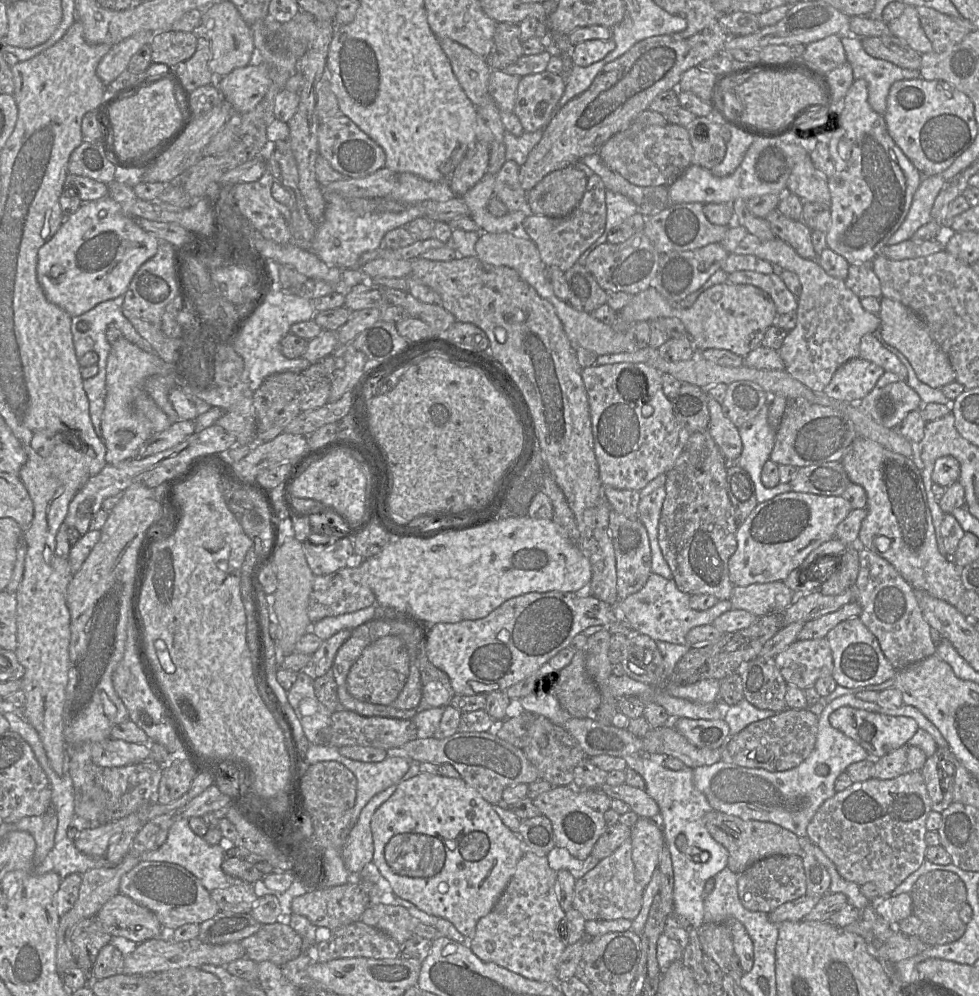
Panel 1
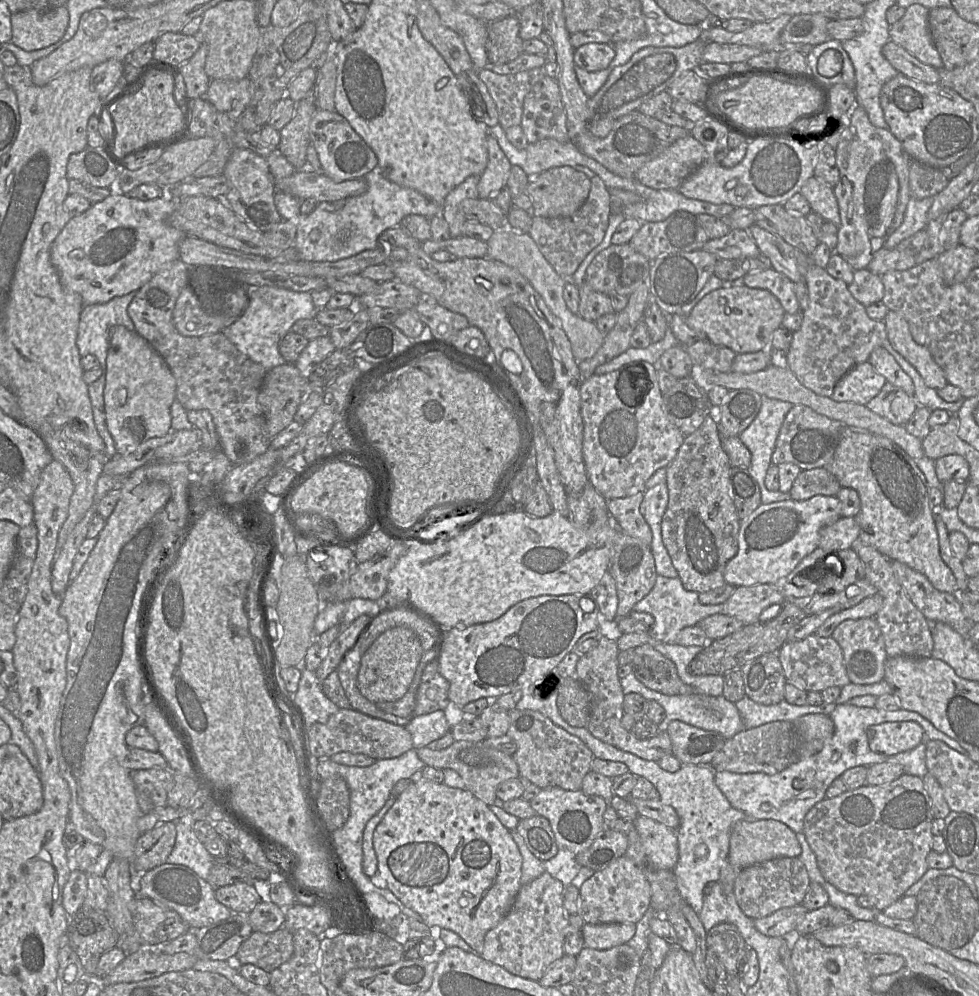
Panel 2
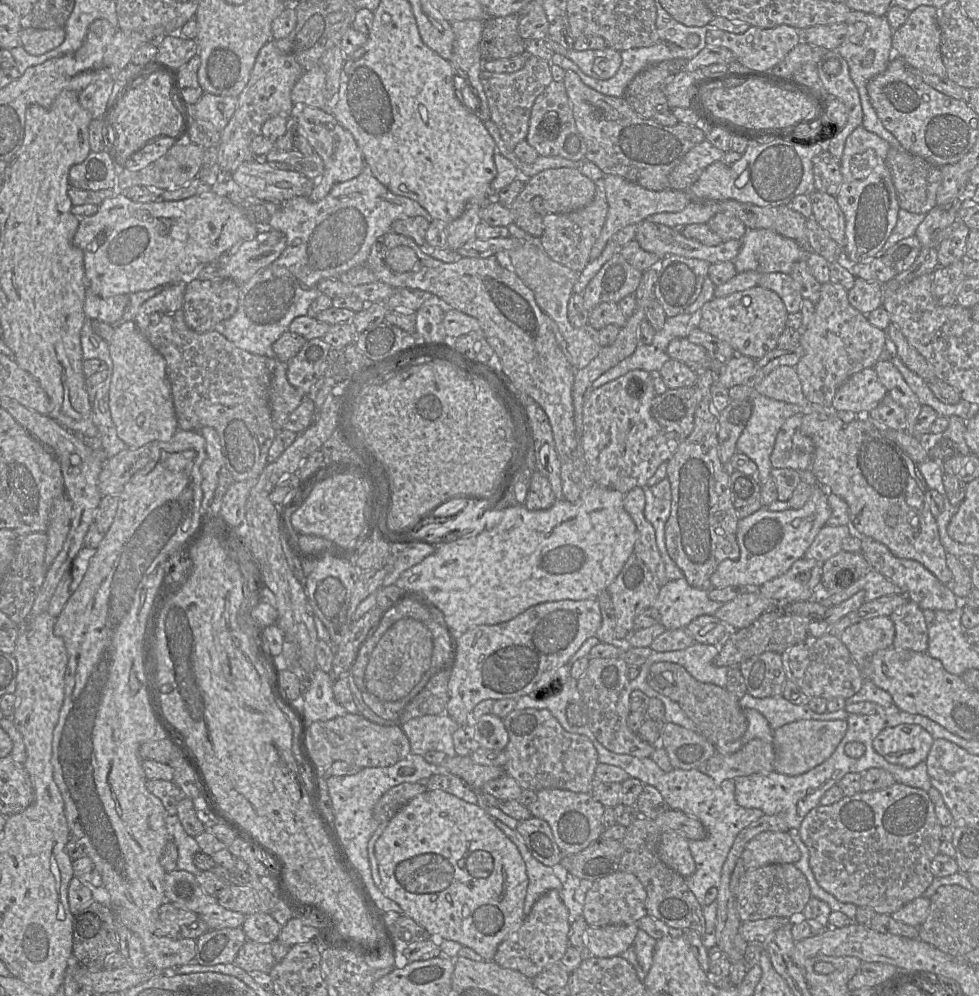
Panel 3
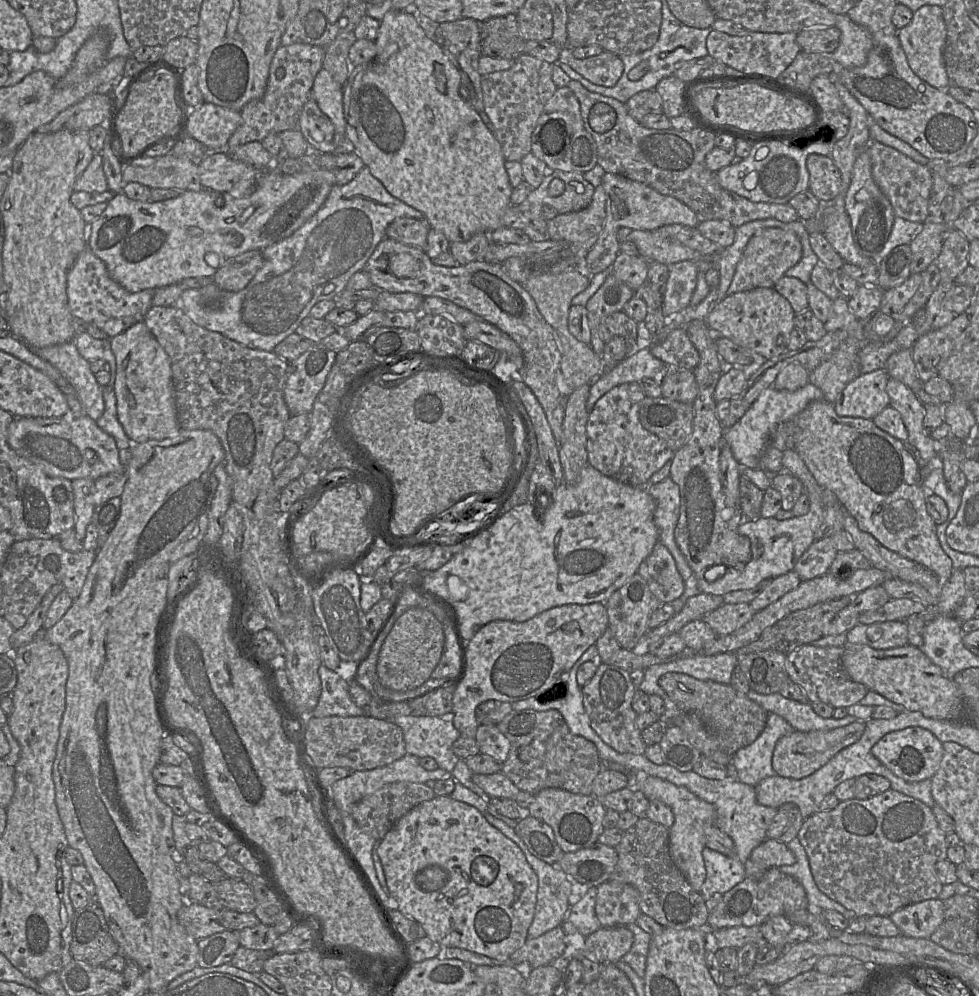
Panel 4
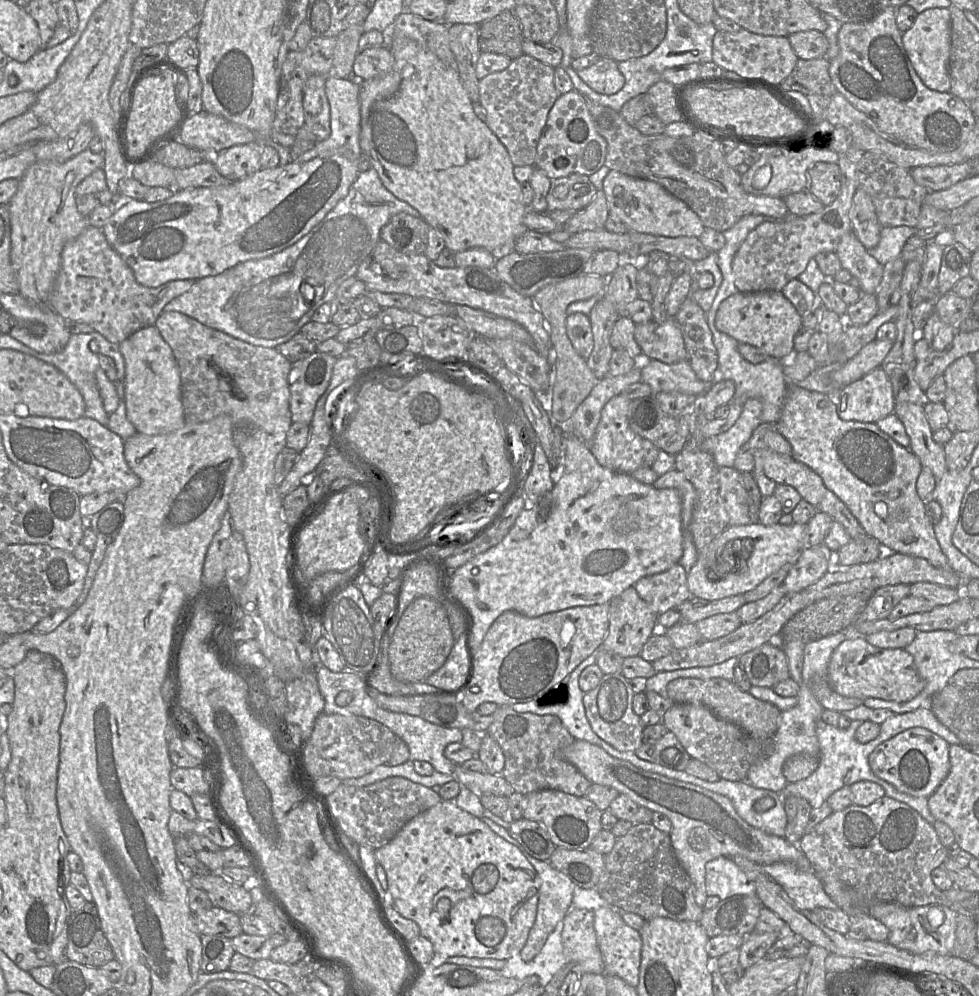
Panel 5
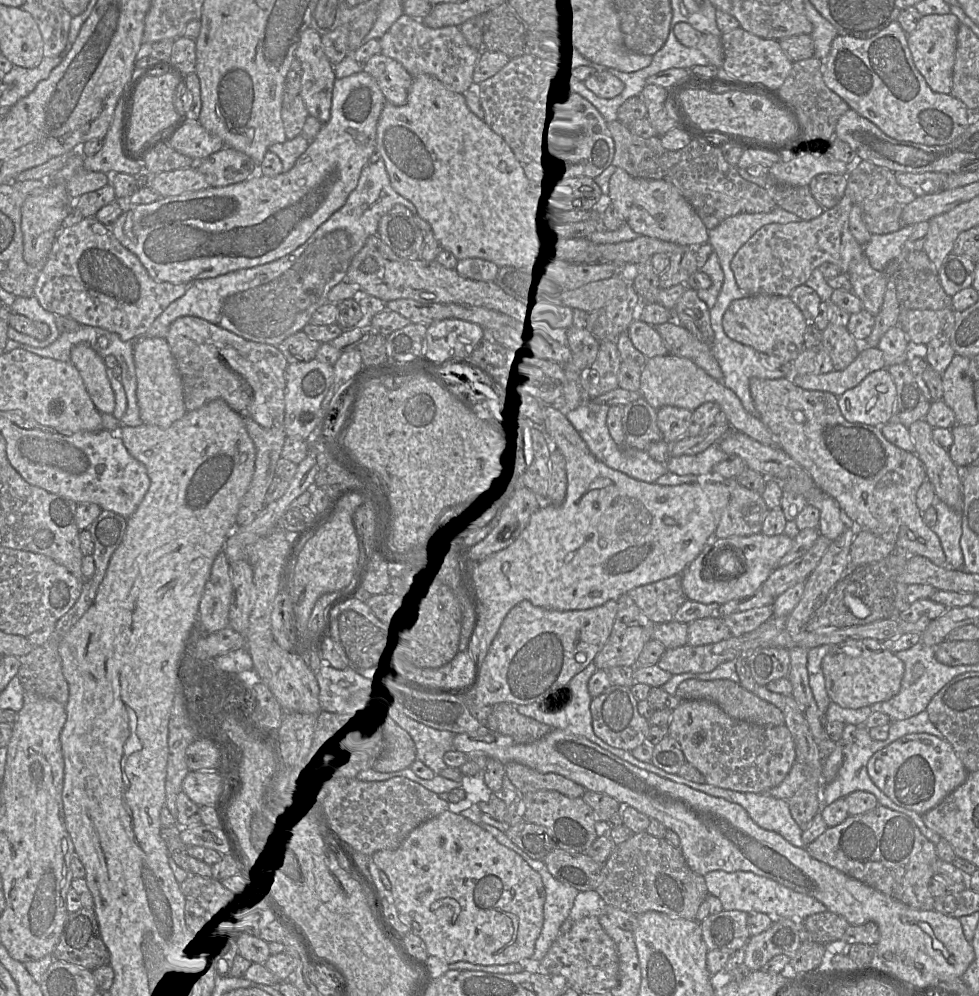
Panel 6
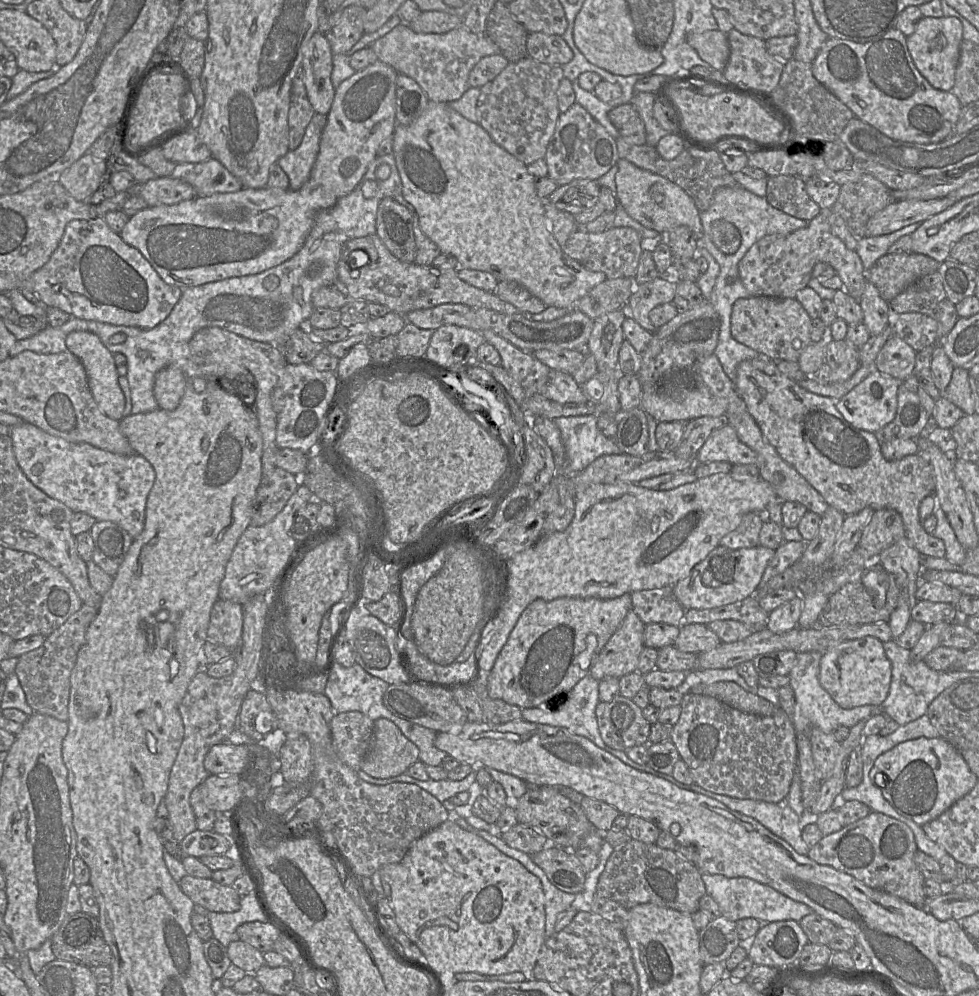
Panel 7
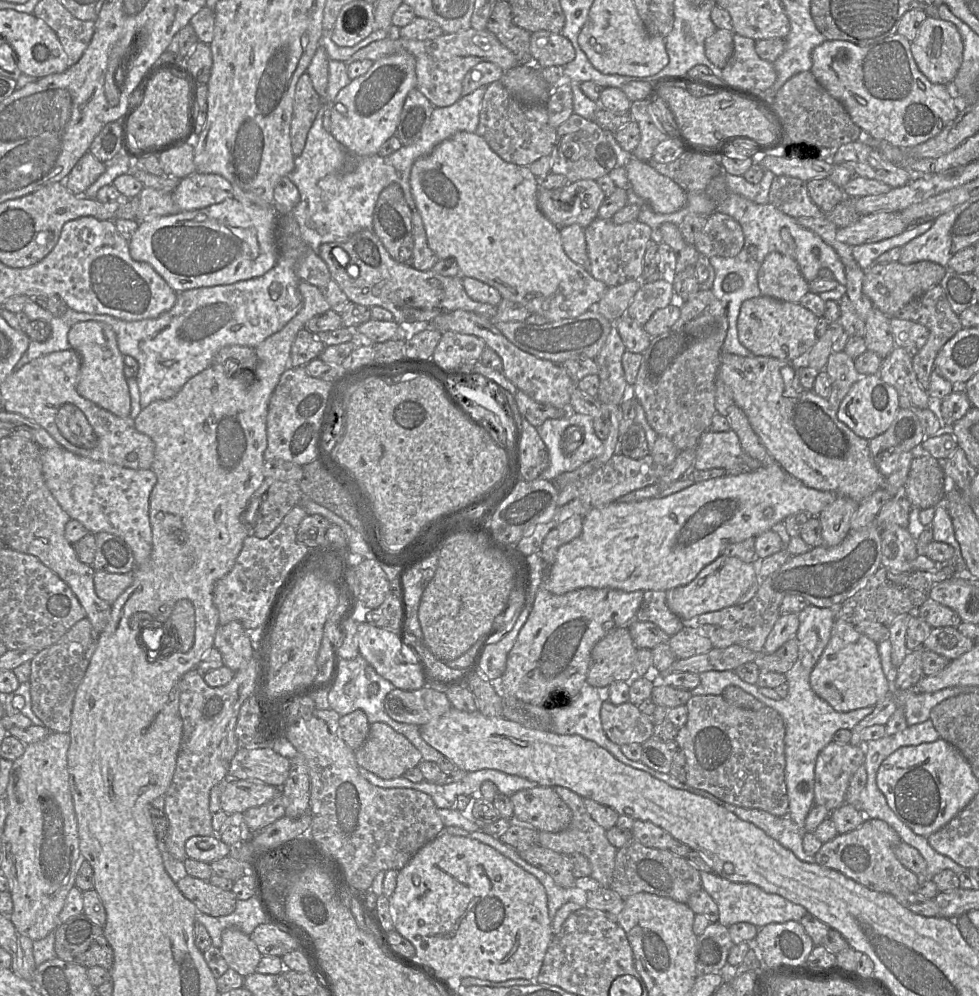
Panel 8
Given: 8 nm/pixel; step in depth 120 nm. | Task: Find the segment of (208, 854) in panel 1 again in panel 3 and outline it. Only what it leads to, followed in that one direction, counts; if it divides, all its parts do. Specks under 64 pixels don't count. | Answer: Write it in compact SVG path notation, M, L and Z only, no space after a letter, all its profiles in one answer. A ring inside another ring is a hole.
M168 815L166 823L168 832L172 836L178 851L177 869L190 872L196 876L200 870L195 866L193 857L201 850L195 838L186 833L177 815Z

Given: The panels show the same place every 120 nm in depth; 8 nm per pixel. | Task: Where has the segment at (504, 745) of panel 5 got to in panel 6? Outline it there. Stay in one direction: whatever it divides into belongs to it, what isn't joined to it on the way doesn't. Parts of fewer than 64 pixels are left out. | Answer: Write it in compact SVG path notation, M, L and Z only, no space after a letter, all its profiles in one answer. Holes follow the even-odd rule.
M511 703L494 704L485 726L493 732L512 737L518 743L537 741L552 730L549 725L520 714ZM516 762L504 765L505 775L515 786L518 794L553 790L570 798L578 798L586 791L583 786L559 774L540 773Z

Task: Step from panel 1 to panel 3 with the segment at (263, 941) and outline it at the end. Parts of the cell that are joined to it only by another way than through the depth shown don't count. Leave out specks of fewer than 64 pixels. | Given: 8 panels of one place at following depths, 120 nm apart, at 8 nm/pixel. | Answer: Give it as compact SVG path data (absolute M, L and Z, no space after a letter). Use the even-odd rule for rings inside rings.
M247 940L238 951L233 964L246 972L261 971L269 974L288 953L290 947L278 940L257 943Z

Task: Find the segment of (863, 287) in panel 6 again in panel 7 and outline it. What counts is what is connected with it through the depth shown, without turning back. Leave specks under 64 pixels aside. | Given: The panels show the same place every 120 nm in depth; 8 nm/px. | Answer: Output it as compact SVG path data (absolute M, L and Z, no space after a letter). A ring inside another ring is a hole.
M867 280L859 303L863 311L863 323L871 336L880 334L891 325L893 315L890 304L882 299L876 286Z

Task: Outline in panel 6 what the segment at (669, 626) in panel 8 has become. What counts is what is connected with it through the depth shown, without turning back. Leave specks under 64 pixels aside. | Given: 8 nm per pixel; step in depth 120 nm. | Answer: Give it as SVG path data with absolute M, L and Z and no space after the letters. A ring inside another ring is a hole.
M682 574L636 587L627 594L654 624L673 621L675 613L687 600Z

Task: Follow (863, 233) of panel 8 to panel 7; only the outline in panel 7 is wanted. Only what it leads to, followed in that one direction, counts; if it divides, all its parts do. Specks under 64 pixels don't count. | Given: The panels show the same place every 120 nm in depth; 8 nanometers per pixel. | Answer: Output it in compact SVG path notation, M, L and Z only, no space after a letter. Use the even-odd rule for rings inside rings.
M948 196L926 201L893 201L869 219L866 237L890 234L911 224L922 223L955 203Z

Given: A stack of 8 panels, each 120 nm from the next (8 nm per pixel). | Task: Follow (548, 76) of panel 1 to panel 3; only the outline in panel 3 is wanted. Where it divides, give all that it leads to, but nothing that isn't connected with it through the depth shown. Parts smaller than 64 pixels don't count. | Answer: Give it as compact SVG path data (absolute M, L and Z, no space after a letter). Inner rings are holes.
M553 80L536 98L531 109L526 140L541 156L560 156L575 162L586 159L586 143L577 130L563 82Z

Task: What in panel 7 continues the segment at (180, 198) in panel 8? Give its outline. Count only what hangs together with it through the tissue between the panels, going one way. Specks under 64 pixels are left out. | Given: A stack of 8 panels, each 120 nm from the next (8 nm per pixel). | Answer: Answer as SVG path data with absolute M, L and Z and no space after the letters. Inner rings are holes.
M215 158L194 164L182 178L196 190L197 196L237 192L243 187L241 181L231 174Z

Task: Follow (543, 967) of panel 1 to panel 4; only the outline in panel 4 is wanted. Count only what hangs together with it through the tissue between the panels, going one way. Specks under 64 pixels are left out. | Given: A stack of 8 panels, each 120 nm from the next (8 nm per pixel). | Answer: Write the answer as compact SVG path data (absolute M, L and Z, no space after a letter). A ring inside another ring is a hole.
M562 925L545 932L537 938L527 939L509 957L511 964L528 962L532 968L550 965L560 958L566 948L565 930Z

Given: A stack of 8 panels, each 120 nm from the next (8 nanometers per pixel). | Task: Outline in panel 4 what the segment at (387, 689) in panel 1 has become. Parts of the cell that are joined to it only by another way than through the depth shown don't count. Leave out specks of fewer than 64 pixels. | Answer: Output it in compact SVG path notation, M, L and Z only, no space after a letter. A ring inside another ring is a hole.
M423 608L408 609L396 620L380 649L376 667L380 683L394 691L419 687L438 665L444 642L443 626L432 612Z

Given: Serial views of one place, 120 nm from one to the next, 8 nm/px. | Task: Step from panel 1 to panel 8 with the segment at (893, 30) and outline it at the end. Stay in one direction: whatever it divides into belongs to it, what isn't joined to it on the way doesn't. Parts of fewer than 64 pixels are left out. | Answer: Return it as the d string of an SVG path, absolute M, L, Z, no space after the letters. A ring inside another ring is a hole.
M926 17L910 47L919 70L930 82L950 85L963 61L962 37L952 22Z

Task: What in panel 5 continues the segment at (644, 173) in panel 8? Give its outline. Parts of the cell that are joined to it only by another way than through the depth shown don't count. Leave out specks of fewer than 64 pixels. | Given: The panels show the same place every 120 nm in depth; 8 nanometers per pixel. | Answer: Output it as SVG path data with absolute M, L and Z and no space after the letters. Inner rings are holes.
M610 170L603 181L603 191L609 207L609 216L630 229L665 237L698 237L705 226L699 216L682 200L669 193L657 182L624 175Z

